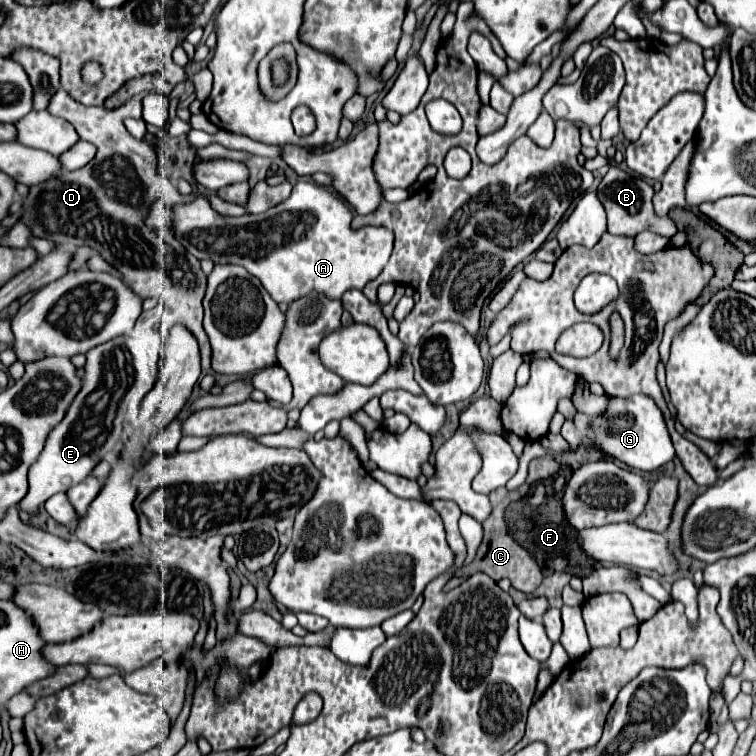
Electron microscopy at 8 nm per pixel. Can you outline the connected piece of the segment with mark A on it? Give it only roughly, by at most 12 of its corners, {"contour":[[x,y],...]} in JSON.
{"contour":[[314,182],[238,218],[202,196],[146,220],[268,294],[340,300],[386,266],[388,228],[352,230]]}

